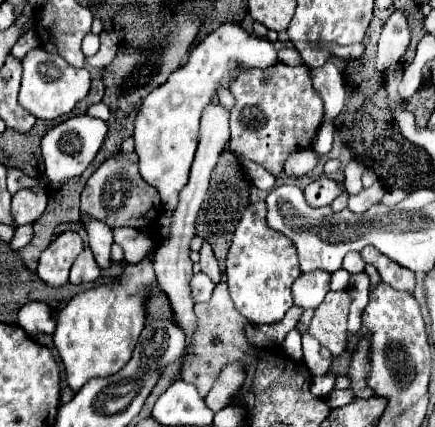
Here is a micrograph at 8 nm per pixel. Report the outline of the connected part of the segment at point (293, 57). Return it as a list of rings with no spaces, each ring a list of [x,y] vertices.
[[[290,46],[278,50],[278,62],[288,64],[288,66],[300,66],[300,64],[304,64],[302,58],[300,58],[300,54],[294,48],[290,48]]]

